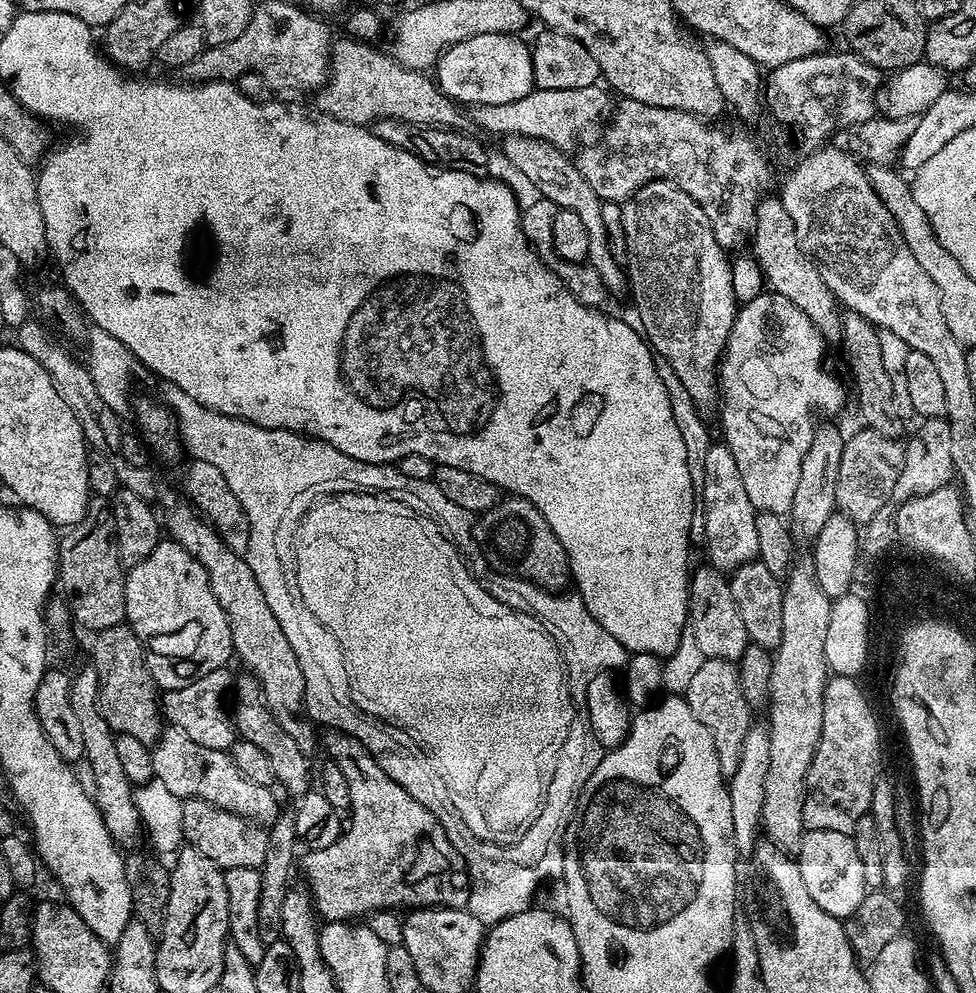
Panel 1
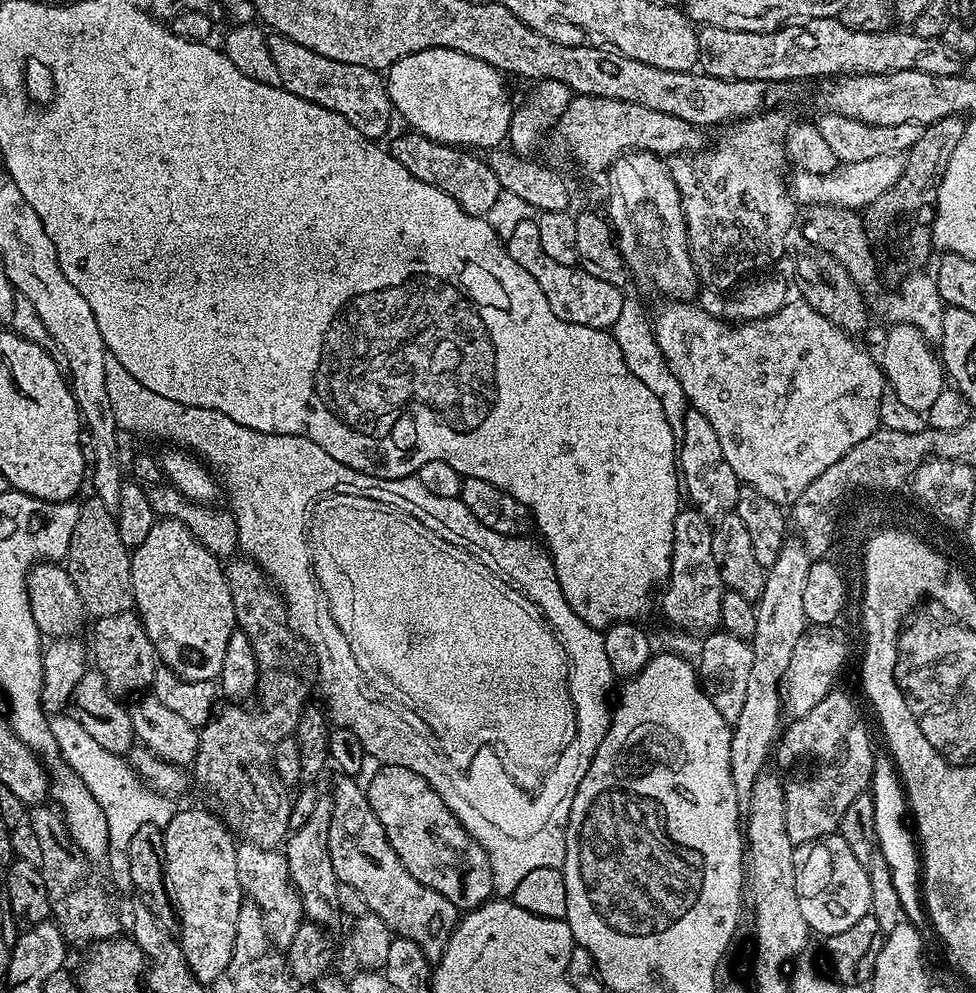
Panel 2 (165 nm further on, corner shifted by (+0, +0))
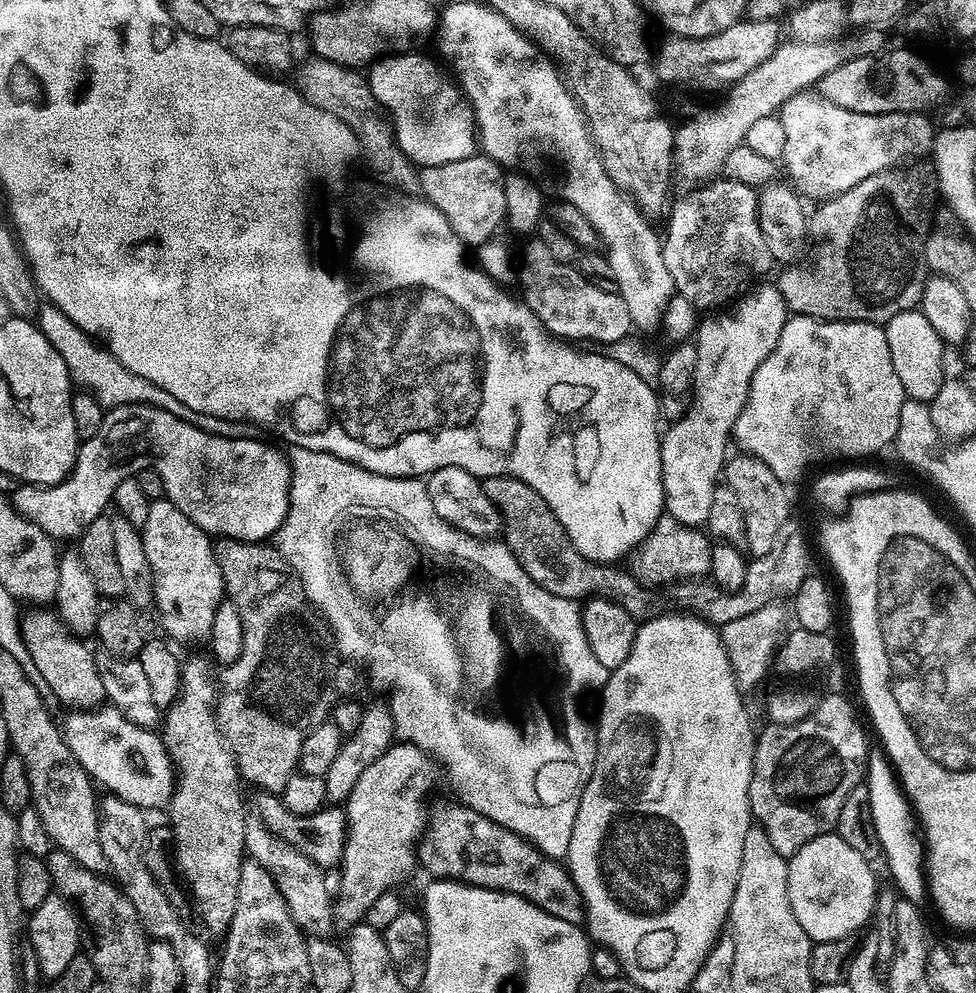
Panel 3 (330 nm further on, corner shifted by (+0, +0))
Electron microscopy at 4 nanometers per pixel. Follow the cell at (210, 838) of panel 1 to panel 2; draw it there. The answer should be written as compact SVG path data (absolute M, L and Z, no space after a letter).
M232 558L227 561L224 577L230 586L230 598L234 602L236 626L239 632L250 638L250 646L254 646L254 654L258 662L258 682L254 693L256 704L245 706L240 702L228 702L217 707L211 718L199 729L200 737L196 743L194 780L200 784L208 784L214 799L220 803L219 815L225 824L241 841L273 850L279 849L290 835L290 810L292 796L289 785L285 784L276 773L272 761L272 751L278 742L295 733L299 716L305 704L309 703L314 685L317 683L313 668L314 661L308 651L307 644L296 631L288 625L288 611L284 608L284 599L276 591L276 585L268 579L268 575L250 558Z

